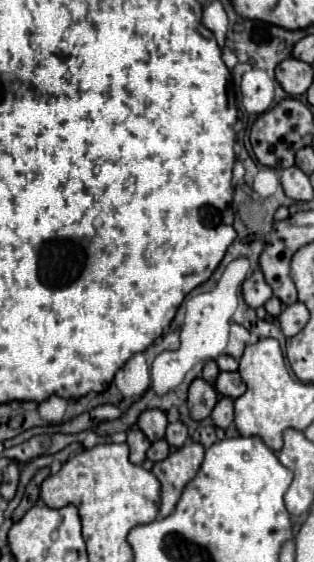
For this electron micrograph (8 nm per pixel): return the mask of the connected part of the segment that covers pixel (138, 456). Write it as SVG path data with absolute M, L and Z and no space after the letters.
M134 427L128 431L128 447L130 447L130 461L136 465L142 465L146 459L146 451L152 443L148 441L148 437L144 437L144 433Z

